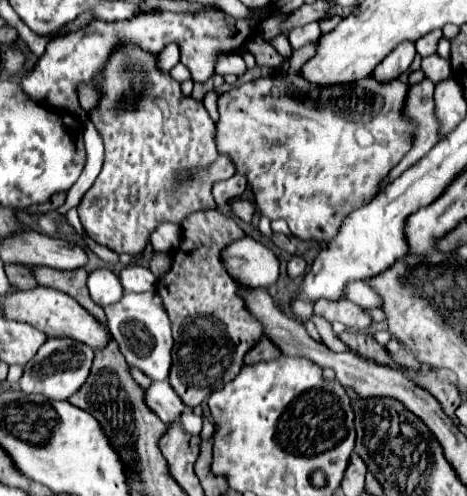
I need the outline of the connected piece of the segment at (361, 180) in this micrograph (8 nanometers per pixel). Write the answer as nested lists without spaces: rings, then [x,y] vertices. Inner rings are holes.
[[[315,42],[307,44],[307,46],[299,48],[299,50],[293,50],[293,54],[289,58],[285,58],[289,62],[287,74],[279,74],[281,68],[277,68],[273,76],[245,82],[245,84],[235,86],[229,92],[221,94],[219,96],[219,114],[221,114],[221,118],[219,118],[219,124],[217,124],[217,148],[219,148],[219,152],[229,154],[233,158],[235,166],[237,166],[237,172],[243,174],[249,180],[251,192],[255,196],[255,208],[263,216],[267,216],[269,220],[283,218],[289,224],[289,228],[291,228],[291,232],[295,236],[299,236],[303,240],[319,240],[319,242],[327,244],[331,238],[335,238],[335,232],[339,232],[341,222],[343,222],[343,218],[347,214],[351,214],[355,208],[361,208],[363,204],[369,204],[379,194],[381,182],[387,178],[391,168],[395,168],[395,164],[399,164],[399,160],[411,150],[411,140],[415,138],[415,122],[409,120],[407,116],[403,116],[403,102],[407,102],[409,84],[405,84],[405,82],[401,82],[397,78],[391,80],[391,82],[377,82],[373,76],[367,76],[363,80],[355,80],[355,82],[349,82],[349,84],[317,86],[317,84],[311,84],[311,82],[307,82],[307,80],[303,80],[299,76],[301,66],[311,56],[315,56]]]

